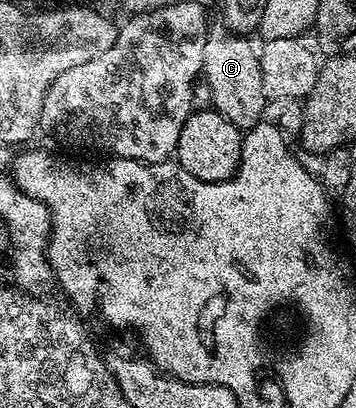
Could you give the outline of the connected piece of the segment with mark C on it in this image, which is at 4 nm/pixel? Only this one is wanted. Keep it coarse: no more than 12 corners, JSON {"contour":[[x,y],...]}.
{"contour":[[223,22],[203,74],[215,112],[247,131],[266,113],[259,52]]}

